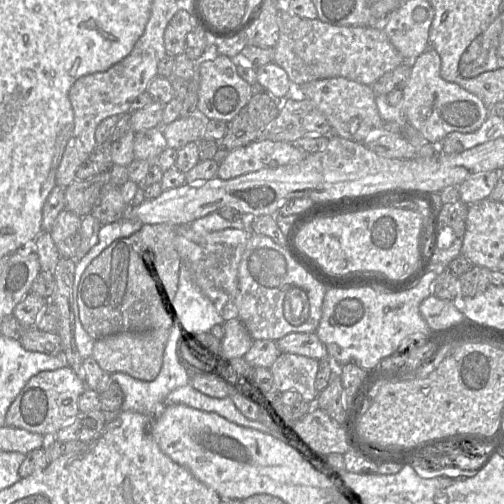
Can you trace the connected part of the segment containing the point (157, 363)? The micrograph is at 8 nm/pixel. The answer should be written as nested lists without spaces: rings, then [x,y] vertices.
[[[159,328],[145,333],[117,333],[95,340],[92,357],[109,374],[122,372],[142,381],[152,381],[161,370],[167,340],[167,328]]]

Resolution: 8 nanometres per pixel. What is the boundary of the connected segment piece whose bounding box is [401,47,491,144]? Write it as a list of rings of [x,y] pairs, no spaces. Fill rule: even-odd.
[[[429,47],[421,55],[411,62],[409,80],[403,89],[404,97],[401,104],[401,111],[410,125],[416,129],[425,142],[439,144],[449,133],[474,132],[480,128],[490,114],[490,108],[483,101],[471,92],[460,87],[457,83],[449,82],[440,75],[441,58],[437,51]]]

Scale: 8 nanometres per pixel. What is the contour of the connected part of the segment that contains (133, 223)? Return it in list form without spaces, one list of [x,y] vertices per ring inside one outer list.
[[[122,218],[110,224],[101,226],[97,243],[89,250],[89,252],[76,261],[74,279],[79,275],[82,276],[83,272],[91,261],[96,258],[104,249],[111,245],[114,241],[128,237],[144,225],[140,220],[131,220]]]

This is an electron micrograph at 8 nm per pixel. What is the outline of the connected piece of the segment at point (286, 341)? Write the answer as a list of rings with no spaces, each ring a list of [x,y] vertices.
[[[291,332],[276,341],[281,353],[292,353],[315,358],[328,359],[326,346],[316,332]]]

